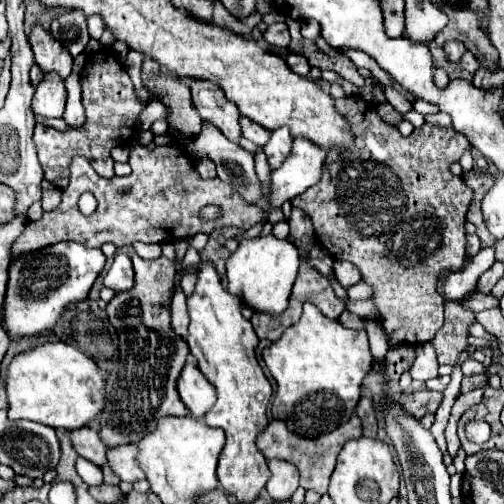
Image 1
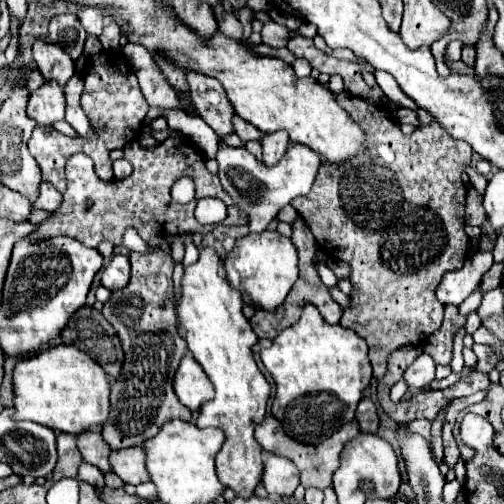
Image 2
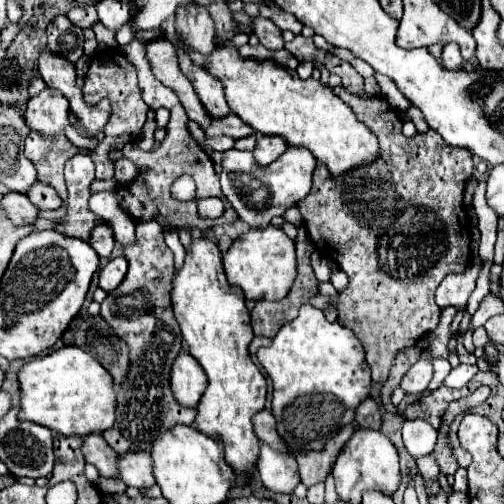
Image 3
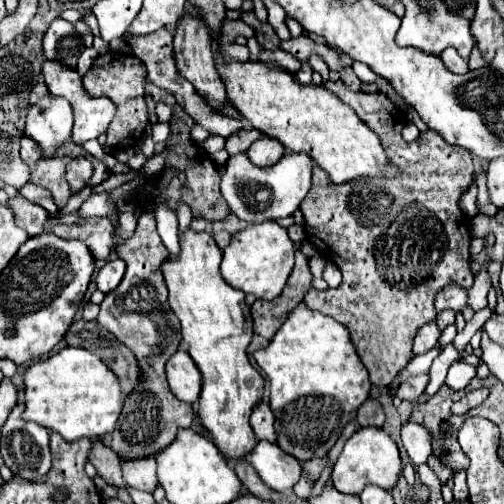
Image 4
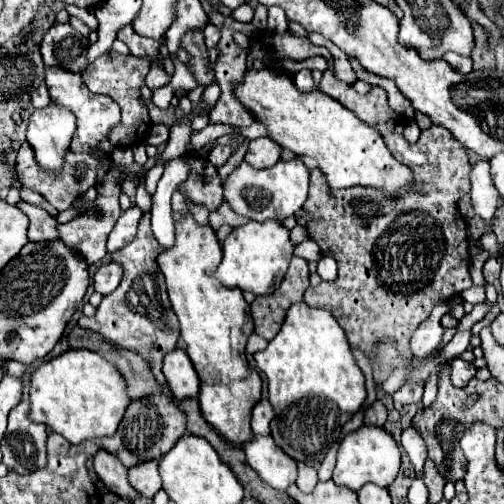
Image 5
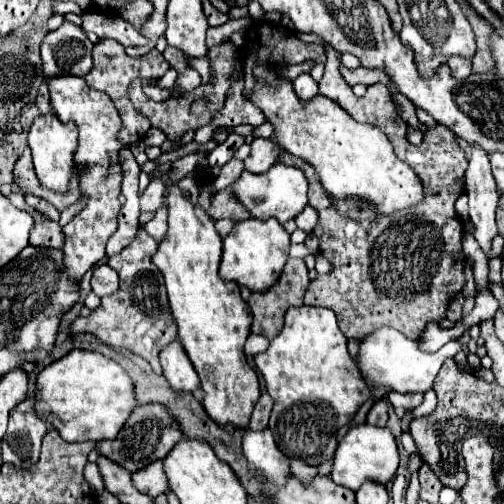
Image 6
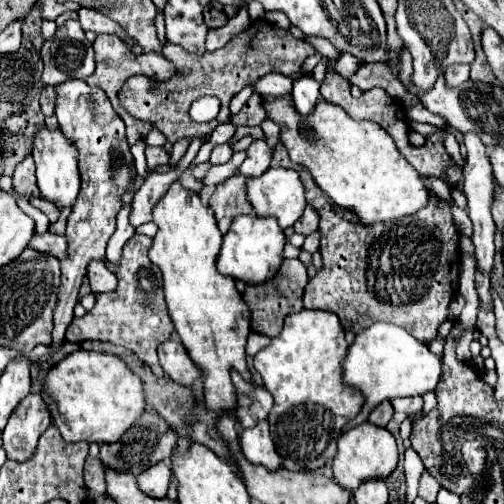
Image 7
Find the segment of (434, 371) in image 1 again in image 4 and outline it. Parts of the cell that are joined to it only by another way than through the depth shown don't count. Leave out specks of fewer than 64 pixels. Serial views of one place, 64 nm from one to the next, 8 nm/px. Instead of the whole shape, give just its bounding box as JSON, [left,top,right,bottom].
[396,374,428,402]

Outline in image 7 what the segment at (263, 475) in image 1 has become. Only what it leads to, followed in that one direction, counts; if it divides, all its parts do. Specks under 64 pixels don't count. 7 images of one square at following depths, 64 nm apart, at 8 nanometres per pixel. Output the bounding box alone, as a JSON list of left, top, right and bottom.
[150,180,252,412]

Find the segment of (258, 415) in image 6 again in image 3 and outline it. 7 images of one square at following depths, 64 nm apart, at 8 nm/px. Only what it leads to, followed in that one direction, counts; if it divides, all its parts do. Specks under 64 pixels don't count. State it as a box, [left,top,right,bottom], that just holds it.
[252,408,288,452]

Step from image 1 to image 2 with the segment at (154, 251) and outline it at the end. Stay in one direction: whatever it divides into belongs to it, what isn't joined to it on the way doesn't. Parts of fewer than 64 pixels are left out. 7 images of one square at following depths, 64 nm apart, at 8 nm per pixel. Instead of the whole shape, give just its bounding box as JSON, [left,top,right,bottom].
[122,226,146,252]

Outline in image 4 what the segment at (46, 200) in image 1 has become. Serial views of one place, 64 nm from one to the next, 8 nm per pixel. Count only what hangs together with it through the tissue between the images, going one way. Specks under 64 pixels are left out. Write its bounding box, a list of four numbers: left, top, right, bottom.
[20,184,58,216]

